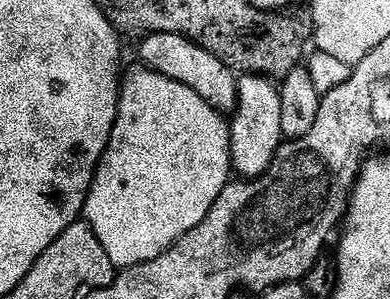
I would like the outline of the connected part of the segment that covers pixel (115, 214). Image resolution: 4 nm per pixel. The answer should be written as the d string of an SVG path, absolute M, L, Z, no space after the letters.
M136 67L130 72L128 69L124 73L121 82L121 97L117 103L117 121L111 130L109 145L103 154L101 164L97 167L83 213L84 223L89 224L91 230L95 230L95 238L99 238L99 242L103 242L103 250L107 250L107 258L111 258L111 262L119 270L134 268L143 262L151 262L155 258L159 258L159 254L163 254L172 244L179 242L179 238L183 238L183 234L195 230L195 226L199 226L199 222L203 222L203 218L207 218L211 206L215 206L215 198L219 198L225 185L230 183L233 166L231 138L229 137L230 121L222 113L216 112L210 104L203 102L203 98L199 98L199 94L195 94L195 90L191 90L191 86L183 86L183 82L175 82L163 74L152 72L150 68Z

